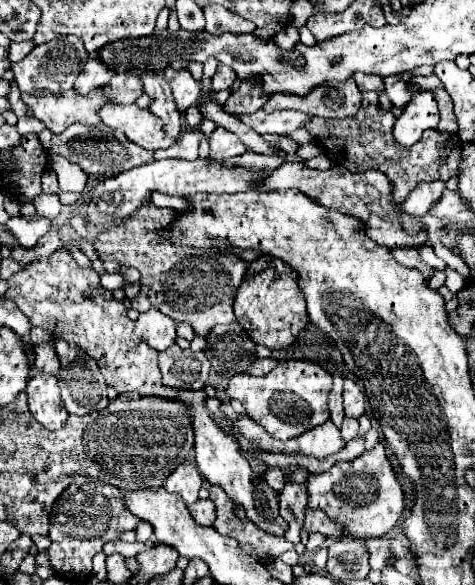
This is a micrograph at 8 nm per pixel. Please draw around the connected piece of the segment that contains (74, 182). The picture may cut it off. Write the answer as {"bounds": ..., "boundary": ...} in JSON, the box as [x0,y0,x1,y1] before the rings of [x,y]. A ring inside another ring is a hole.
{"bounds":[51,156,89,192],"boundary":[[[55,156],[51,158],[51,168],[59,176],[61,192],[83,192],[89,176],[75,162],[67,162],[65,158]]]}

